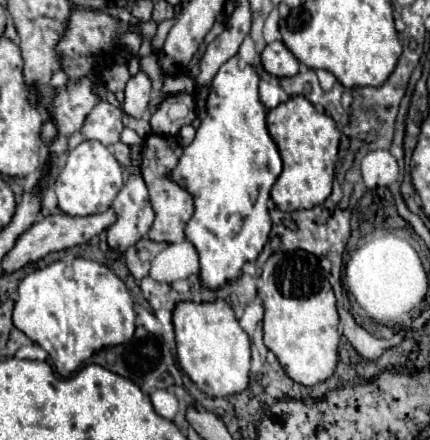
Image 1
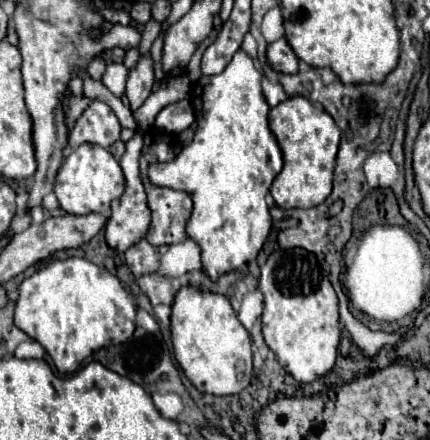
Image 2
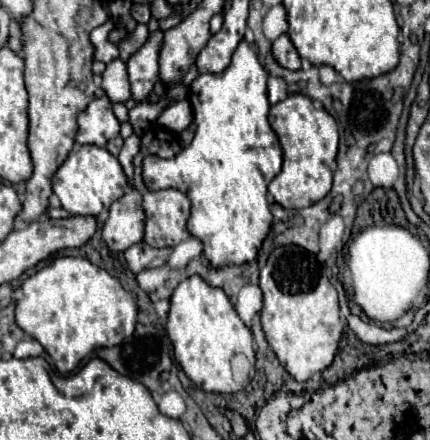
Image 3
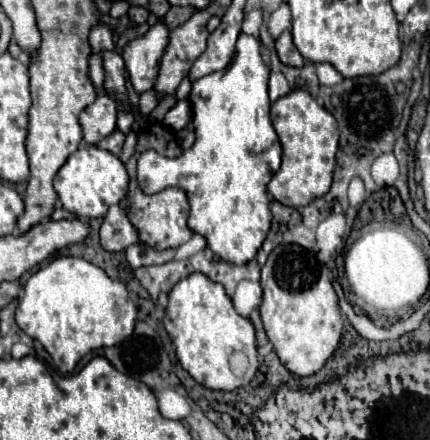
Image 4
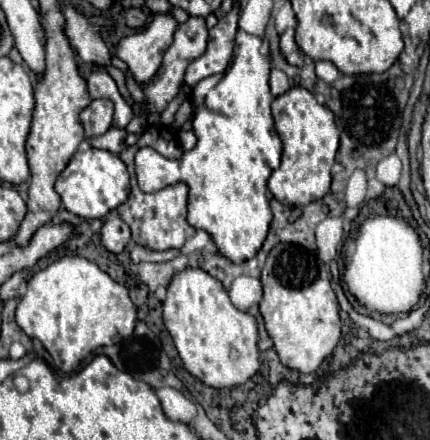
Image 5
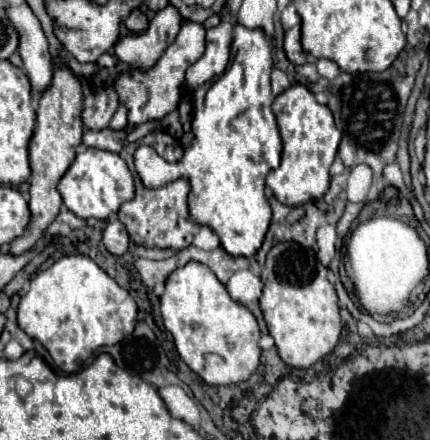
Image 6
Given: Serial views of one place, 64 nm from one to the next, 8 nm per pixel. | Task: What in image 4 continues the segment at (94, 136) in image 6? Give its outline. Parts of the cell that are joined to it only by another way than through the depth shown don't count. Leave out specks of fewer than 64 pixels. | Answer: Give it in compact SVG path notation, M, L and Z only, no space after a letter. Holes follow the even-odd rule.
M116 130L116 132L112 132L112 136L104 138L98 146L102 146L102 148L108 150L108 152L112 152L114 156L118 156L120 150L122 150L122 144L124 144L124 134L122 134L120 130Z

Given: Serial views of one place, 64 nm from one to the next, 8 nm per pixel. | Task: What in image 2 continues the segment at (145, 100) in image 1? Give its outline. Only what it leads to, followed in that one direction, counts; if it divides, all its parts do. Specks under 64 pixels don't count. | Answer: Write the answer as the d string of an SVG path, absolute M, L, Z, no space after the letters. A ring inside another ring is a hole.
M142 56L138 60L138 66L130 72L128 82L126 82L126 96L130 100L130 110L136 112L144 100L152 94L152 84L154 84L154 68L152 68L152 58Z

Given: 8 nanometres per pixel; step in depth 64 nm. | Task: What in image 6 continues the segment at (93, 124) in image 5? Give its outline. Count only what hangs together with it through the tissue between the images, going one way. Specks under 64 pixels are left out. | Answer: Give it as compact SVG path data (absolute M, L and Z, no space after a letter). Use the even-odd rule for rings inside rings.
M104 88L104 90L96 92L92 106L82 112L84 128L88 128L88 130L108 128L108 122L110 122L112 114L116 112L116 108L118 108L118 94L114 88Z

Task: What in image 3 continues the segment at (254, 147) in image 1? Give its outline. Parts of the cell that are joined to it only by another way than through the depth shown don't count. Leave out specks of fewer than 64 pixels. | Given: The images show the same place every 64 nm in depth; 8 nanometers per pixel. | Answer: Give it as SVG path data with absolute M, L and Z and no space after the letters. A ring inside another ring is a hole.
M246 40L236 48L230 66L219 74L206 73L198 76L190 85L188 99L192 106L193 121L196 124L194 140L188 148L170 160L148 156L144 160L144 182L150 190L176 188L186 192L192 202L192 216L188 220L188 232L204 244L204 258L212 268L222 268L228 264L246 264L254 260L262 240L270 232L272 214L266 202L268 184L282 168L282 148L276 146L278 138L268 124L270 102L266 98L268 74L258 62L254 50Z

